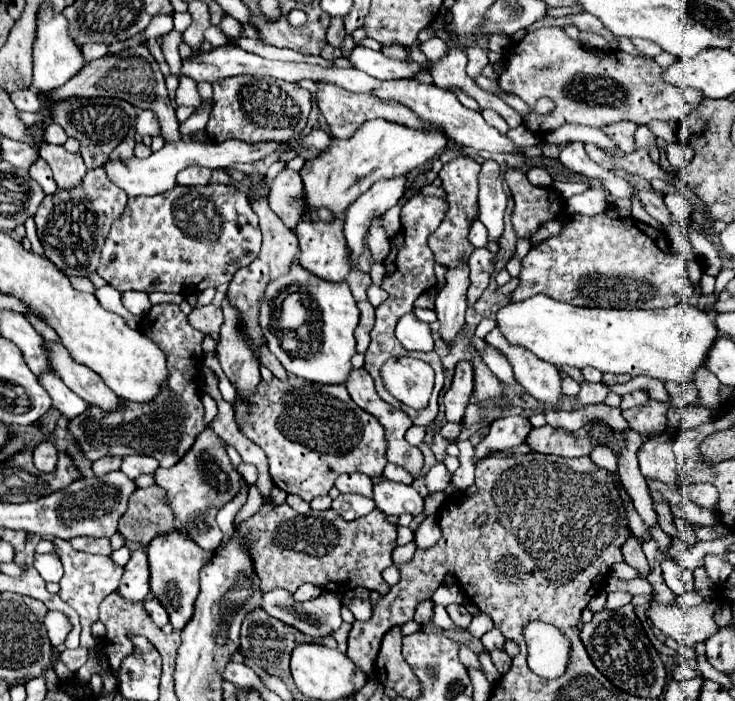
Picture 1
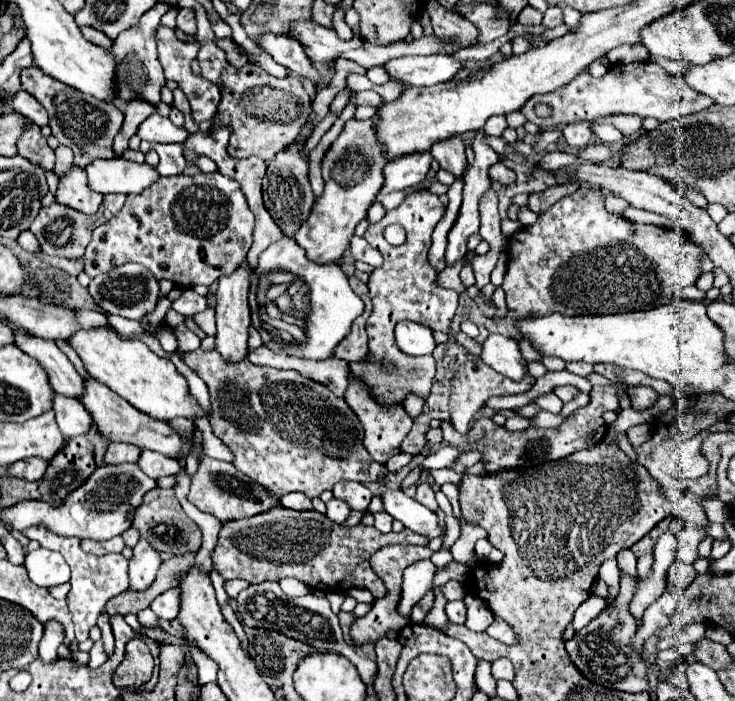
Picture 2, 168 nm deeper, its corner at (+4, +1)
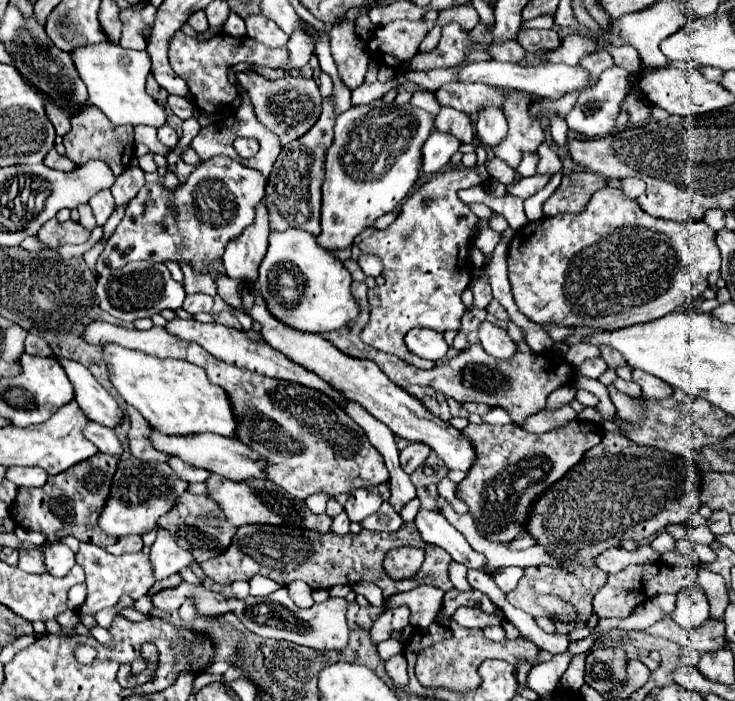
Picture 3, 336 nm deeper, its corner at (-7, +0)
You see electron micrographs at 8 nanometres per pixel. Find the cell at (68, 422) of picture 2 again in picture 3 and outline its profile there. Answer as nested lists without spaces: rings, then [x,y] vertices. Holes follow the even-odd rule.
[[[88,420],[88,422],[84,424],[84,436],[86,436],[100,452],[114,454],[114,456],[120,456],[120,452],[122,452],[122,444],[120,444],[120,440],[116,438],[114,430],[112,430],[112,428],[104,428],[102,424],[96,424],[94,420]]]

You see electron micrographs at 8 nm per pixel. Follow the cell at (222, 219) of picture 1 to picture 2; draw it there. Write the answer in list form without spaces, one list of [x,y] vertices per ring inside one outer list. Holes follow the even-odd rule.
[[[199,173],[199,175],[173,175],[159,177],[151,187],[143,193],[127,195],[123,209],[93,231],[93,239],[85,251],[85,273],[95,277],[105,273],[117,265],[135,261],[145,265],[157,279],[171,279],[183,289],[195,285],[211,285],[221,275],[227,275],[245,259],[249,247],[253,243],[253,213],[245,201],[245,195],[235,179],[229,179],[215,173]]]

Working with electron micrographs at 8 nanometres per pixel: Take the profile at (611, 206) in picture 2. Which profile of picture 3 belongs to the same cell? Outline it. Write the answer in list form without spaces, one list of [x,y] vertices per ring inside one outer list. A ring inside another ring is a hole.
[[[626,178],[622,180],[622,192],[626,198],[638,198],[644,192],[644,182],[636,178]]]

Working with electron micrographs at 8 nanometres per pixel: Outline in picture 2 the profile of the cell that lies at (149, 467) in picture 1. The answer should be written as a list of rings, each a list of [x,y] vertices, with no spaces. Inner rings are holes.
[[[143,451],[137,465],[145,471],[145,475],[149,475],[153,479],[167,477],[167,475],[177,475],[183,469],[183,465],[179,461],[165,459],[163,455],[157,455],[155,451]]]

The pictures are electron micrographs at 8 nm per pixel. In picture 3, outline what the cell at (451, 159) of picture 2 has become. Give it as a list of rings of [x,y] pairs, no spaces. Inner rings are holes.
[[[442,108],[434,120],[438,132],[444,134],[452,134],[460,140],[460,144],[472,144],[474,132],[472,132],[472,124],[470,118],[454,108]]]

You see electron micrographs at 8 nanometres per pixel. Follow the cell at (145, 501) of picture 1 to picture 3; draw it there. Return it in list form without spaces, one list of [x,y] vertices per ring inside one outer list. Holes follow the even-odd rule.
[[[184,492],[184,496],[180,496],[180,500],[174,504],[174,508],[158,520],[158,528],[164,528],[172,536],[176,536],[176,542],[184,550],[192,552],[192,556],[198,564],[212,558],[212,556],[222,554],[230,546],[232,536],[236,534],[236,526],[228,524],[226,516],[218,508],[218,504],[214,504],[206,496],[194,496],[188,492]]]

